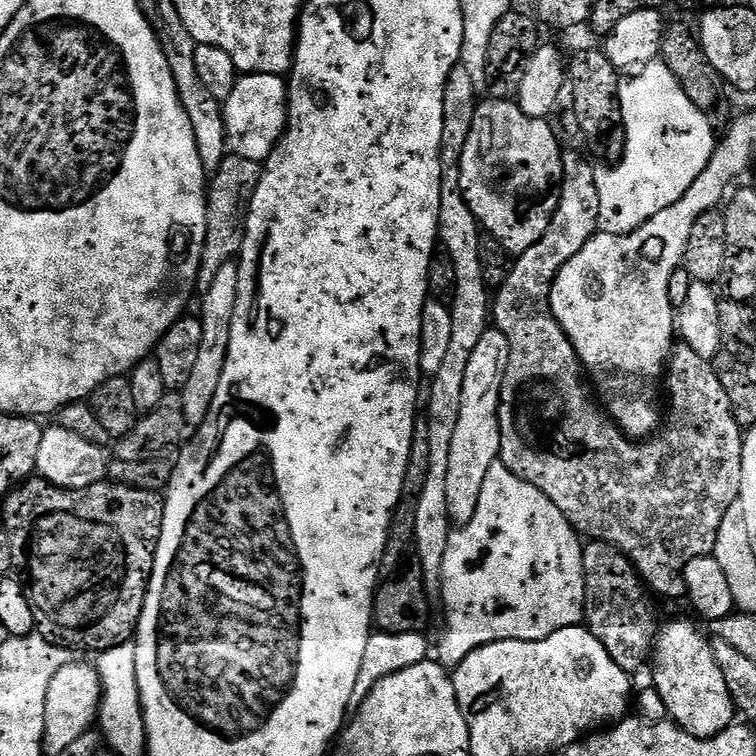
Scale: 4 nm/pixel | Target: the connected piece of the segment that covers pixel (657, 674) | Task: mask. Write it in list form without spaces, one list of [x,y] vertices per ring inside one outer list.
[[[672,620],[659,625],[650,657],[652,680],[656,692],[666,702],[671,723],[683,732],[705,740],[717,736],[737,719],[735,704],[726,690],[726,678],[714,658],[709,637],[704,637],[688,620]]]

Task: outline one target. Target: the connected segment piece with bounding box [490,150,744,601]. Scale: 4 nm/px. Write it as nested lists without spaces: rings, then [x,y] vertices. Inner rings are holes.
[[[571,150],[565,151],[564,174],[560,177],[558,185],[560,200],[558,196],[554,204],[552,221],[546,230],[546,234],[542,234],[542,238],[538,242],[534,242],[534,246],[530,246],[530,250],[519,253],[512,260],[510,274],[506,278],[506,282],[502,282],[495,289],[494,299],[490,304],[490,316],[494,321],[494,327],[502,334],[506,334],[506,342],[510,346],[510,358],[506,362],[506,370],[502,374],[500,409],[498,410],[498,426],[500,427],[499,463],[504,464],[518,478],[530,482],[530,486],[542,490],[542,494],[546,494],[546,498],[550,498],[550,502],[554,502],[554,506],[558,506],[558,510],[562,510],[562,514],[566,514],[566,518],[581,537],[591,538],[592,540],[605,540],[606,543],[613,544],[617,550],[624,553],[628,557],[628,561],[636,568],[636,573],[640,575],[641,580],[657,597],[660,595],[665,596],[668,600],[683,601],[688,595],[688,587],[684,581],[684,568],[690,562],[694,562],[694,558],[711,556],[715,553],[716,539],[718,538],[718,530],[722,526],[722,518],[740,499],[744,432],[740,423],[734,418],[732,407],[730,406],[730,398],[726,398],[726,390],[722,390],[722,382],[718,382],[718,374],[713,361],[706,358],[698,358],[698,354],[694,354],[694,350],[690,350],[690,346],[686,346],[682,342],[675,345],[666,365],[668,417],[665,420],[663,417],[658,430],[643,442],[637,442],[635,439],[625,436],[623,430],[617,426],[616,421],[605,415],[601,409],[600,413],[596,409],[595,402],[588,397],[588,392],[584,389],[585,373],[582,371],[580,359],[576,357],[576,351],[570,342],[570,338],[566,338],[562,326],[558,326],[558,322],[552,313],[552,303],[550,302],[552,284],[556,281],[556,275],[560,272],[560,268],[570,258],[574,258],[574,254],[578,254],[578,250],[582,250],[582,246],[586,246],[586,242],[590,242],[590,238],[596,235],[600,226],[600,207],[598,206],[598,190],[596,189],[597,169],[595,167],[592,168],[591,162],[593,163],[593,161],[591,159],[588,160],[583,160],[578,153],[571,152]]]

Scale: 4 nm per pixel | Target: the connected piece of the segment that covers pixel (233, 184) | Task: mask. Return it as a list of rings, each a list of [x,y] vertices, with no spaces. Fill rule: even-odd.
[[[233,156],[224,157],[222,166],[218,166],[210,176],[208,186],[208,213],[206,214],[206,242],[202,250],[202,262],[196,275],[196,287],[203,290],[214,282],[218,269],[226,262],[236,260],[244,241],[244,223],[248,217],[248,207],[254,198],[254,190],[260,181],[261,161]]]

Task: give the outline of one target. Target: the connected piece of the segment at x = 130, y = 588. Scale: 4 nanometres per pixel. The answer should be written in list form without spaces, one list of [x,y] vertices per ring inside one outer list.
[[[33,478],[12,489],[2,504],[2,526],[10,534],[13,565],[24,567],[22,583],[28,589],[36,632],[52,644],[69,650],[89,648],[92,654],[131,641],[144,609],[156,543],[160,541],[164,496],[111,482],[78,490],[54,488],[49,480]]]

